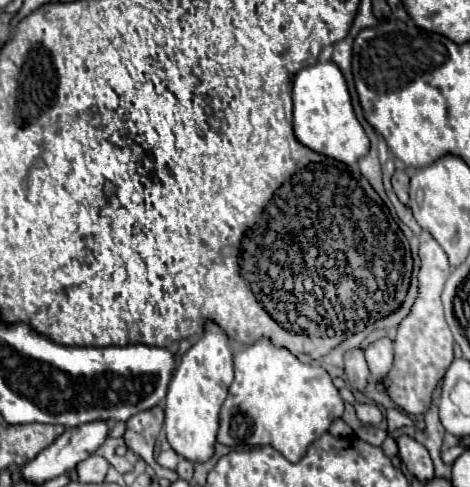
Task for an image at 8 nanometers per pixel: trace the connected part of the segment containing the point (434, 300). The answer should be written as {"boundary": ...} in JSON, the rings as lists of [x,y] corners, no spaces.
{"boundary":[[[428,231],[420,233],[420,259],[422,259],[420,297],[416,299],[410,317],[406,317],[398,327],[398,335],[394,341],[396,357],[386,377],[388,395],[394,399],[398,407],[402,407],[410,415],[426,413],[430,409],[430,395],[454,359],[452,355],[454,339],[444,319],[444,309],[440,301],[444,283],[450,275],[450,263],[444,249],[436,243],[436,239]]]}

